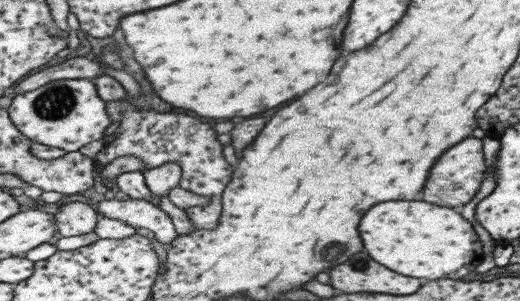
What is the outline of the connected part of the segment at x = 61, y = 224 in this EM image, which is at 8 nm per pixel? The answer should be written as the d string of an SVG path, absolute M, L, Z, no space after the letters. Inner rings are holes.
M87 202L65 203L56 213L59 234L62 237L71 237L96 232L98 217Z

